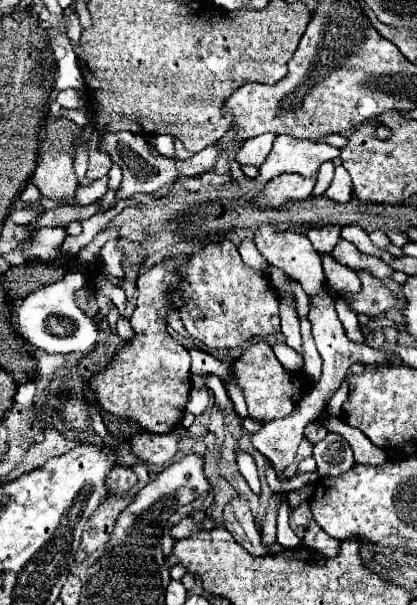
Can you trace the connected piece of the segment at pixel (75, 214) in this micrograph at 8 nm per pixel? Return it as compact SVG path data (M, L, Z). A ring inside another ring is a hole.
M91 204L84 207L60 206L46 211L36 221L27 225L39 229L46 226L57 226L72 221L83 221L98 213L98 206Z

